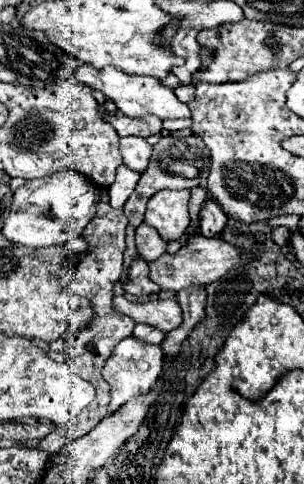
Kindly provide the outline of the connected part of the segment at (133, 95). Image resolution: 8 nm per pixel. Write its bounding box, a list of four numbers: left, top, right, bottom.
[74,64,191,120]

